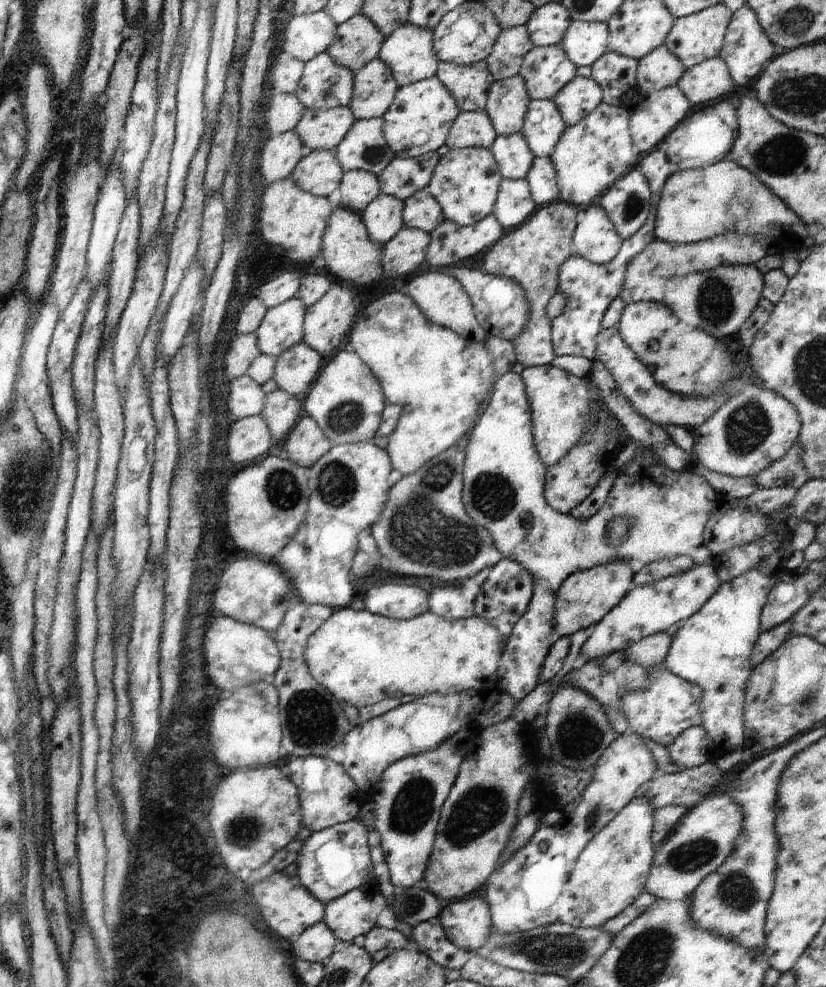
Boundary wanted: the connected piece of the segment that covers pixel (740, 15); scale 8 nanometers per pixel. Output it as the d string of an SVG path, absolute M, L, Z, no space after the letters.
M746 4L733 12L728 23L719 57L727 64L734 86L752 84L765 62L774 56L774 44L758 22L756 13Z

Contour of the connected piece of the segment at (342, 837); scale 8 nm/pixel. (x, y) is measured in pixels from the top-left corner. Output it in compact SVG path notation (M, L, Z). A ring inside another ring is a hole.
M356 818L313 832L303 841L299 852L297 877L301 885L322 904L374 879L367 830L368 828Z

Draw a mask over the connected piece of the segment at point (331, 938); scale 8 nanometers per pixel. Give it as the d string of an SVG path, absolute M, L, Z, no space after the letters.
M324 921L307 928L296 940L292 942L292 952L298 959L311 963L323 963L331 954L344 950L352 942L341 941L334 936Z

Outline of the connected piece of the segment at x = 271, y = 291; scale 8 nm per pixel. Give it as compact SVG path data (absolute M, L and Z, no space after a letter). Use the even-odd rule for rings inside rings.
M296 272L282 274L280 278L270 280L258 288L258 296L256 297L267 309L278 306L280 303L294 298L301 285L301 280L302 276Z

